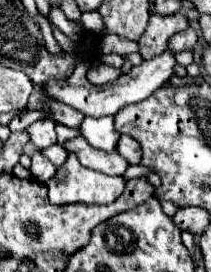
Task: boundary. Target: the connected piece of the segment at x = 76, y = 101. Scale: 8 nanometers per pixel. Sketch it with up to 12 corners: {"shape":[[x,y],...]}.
{"shape":[[164,51],[118,81],[92,85],[88,65],[46,95],[90,117],[116,115],[156,93],[176,57]]}

